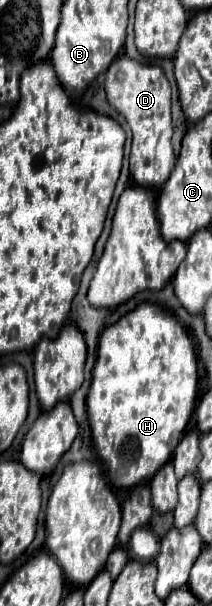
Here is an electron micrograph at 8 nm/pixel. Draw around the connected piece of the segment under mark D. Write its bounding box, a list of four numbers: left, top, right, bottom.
[105,56,175,186]

